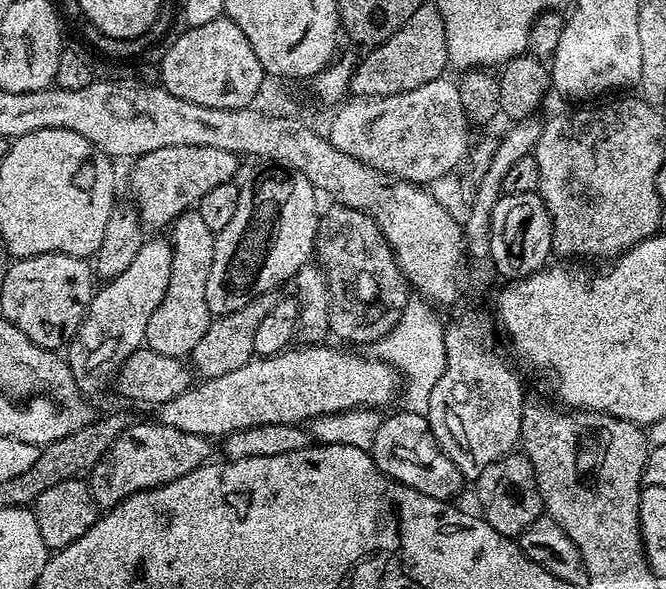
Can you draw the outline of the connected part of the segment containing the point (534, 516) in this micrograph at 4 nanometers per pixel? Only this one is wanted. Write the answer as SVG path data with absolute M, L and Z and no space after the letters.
M513 451L491 464L476 479L474 488L476 500L480 503L479 515L503 536L519 537L534 521L541 519L544 512L544 499L540 496L538 482L534 478L534 466L523 451Z

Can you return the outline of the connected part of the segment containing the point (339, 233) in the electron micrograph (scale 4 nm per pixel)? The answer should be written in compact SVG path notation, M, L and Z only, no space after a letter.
M332 206L325 216L323 213L319 217L316 225L314 260L328 279L328 289L332 299L329 333L340 340L353 340L356 344L383 340L392 331L394 325L400 321L401 312L410 303L410 295L408 296L410 288L396 264L392 248L386 242L380 227L376 225L376 220L353 208Z

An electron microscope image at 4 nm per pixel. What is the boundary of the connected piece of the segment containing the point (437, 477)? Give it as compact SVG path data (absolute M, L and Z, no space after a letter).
M403 411L381 419L370 449L373 462L383 476L397 480L402 486L410 486L430 498L455 501L455 496L466 487L464 476L438 446L427 415L424 412Z

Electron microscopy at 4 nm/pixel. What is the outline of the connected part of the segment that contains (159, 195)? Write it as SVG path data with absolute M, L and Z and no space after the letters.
M166 146L162 150L154 150L145 156L135 157L132 168L132 192L136 195L135 211L140 213L140 219L149 229L171 225L176 217L199 205L201 198L214 186L231 184L237 179L236 171L242 164L241 157L230 150L218 150L214 146Z

